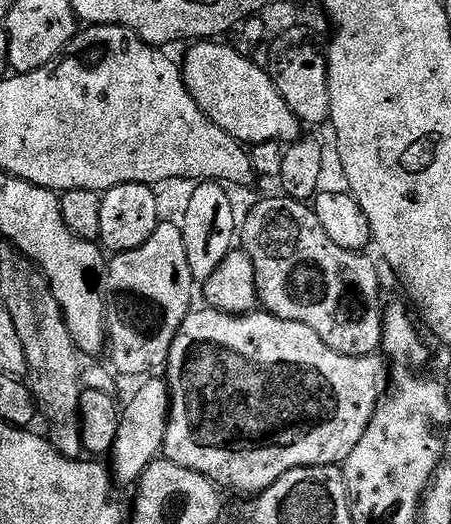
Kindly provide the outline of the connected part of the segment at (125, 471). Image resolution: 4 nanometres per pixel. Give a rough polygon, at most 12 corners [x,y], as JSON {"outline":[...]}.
{"outline":[[162,379],[136,390],[109,453],[116,485],[160,459],[169,419]]}

